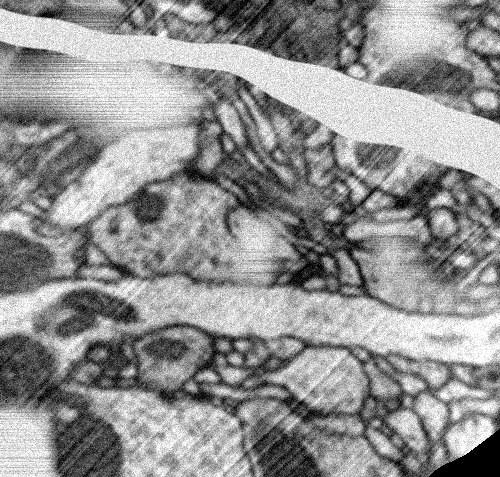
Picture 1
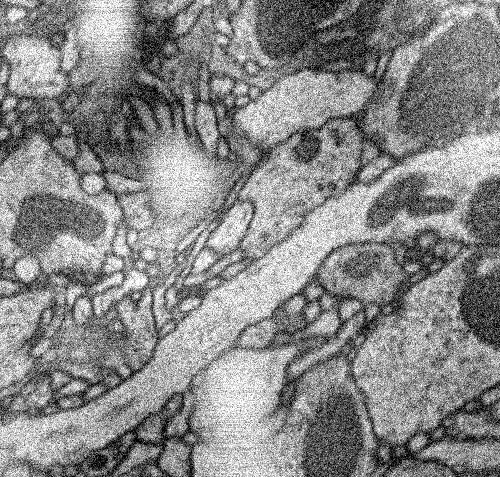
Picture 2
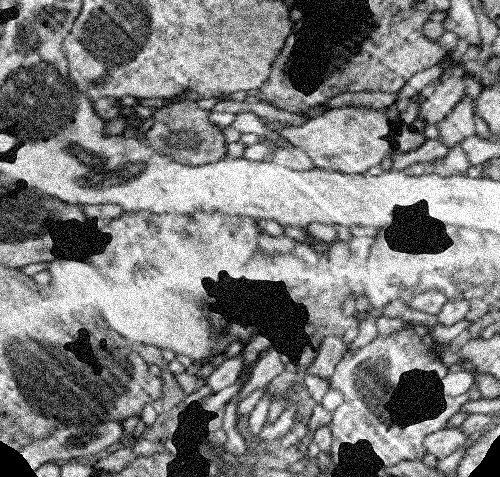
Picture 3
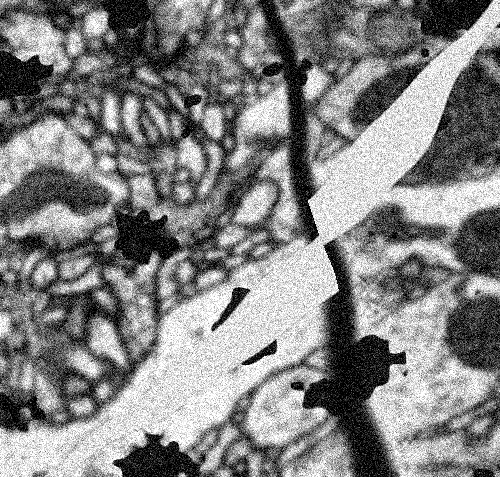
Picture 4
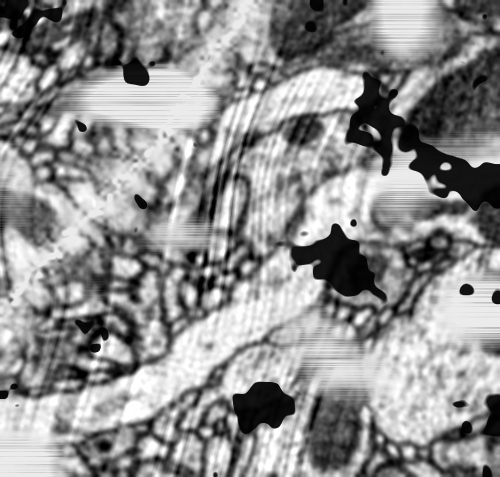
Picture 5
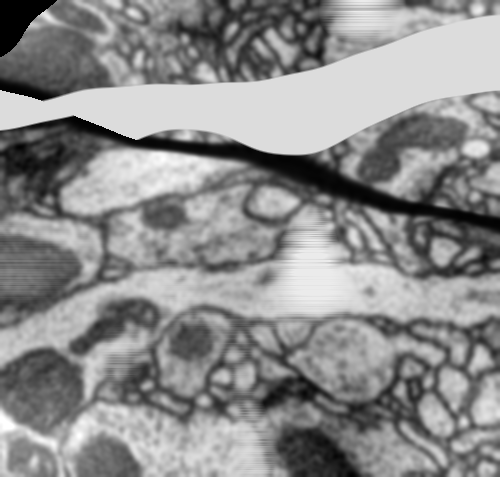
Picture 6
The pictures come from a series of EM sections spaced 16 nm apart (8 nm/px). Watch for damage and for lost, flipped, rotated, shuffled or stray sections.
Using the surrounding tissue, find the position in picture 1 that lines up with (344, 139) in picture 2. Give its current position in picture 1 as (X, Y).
(109, 233)

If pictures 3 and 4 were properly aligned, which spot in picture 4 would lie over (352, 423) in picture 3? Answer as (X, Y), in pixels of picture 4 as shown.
(67, 154)

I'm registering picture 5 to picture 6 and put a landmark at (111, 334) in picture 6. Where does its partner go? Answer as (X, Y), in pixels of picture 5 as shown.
(426, 215)

